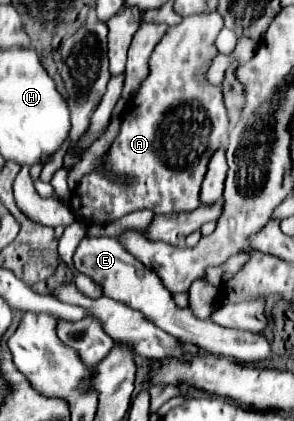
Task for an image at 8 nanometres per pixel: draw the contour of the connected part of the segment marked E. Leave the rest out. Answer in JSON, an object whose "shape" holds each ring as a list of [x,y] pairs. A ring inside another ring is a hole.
{"shape":[[[84,237],[74,253],[74,267],[92,277],[98,285],[104,287],[104,295],[112,297],[132,309],[142,311],[154,325],[160,325],[164,331],[172,333],[174,337],[180,337],[182,343],[192,343],[202,349],[206,349],[212,355],[222,355],[228,359],[236,359],[242,363],[258,363],[272,355],[272,347],[266,341],[264,335],[252,333],[252,331],[236,331],[226,329],[210,319],[198,321],[188,307],[178,307],[172,299],[172,293],[164,287],[160,277],[148,269],[144,263],[140,263],[134,255],[130,255],[118,239],[110,237]]]}

